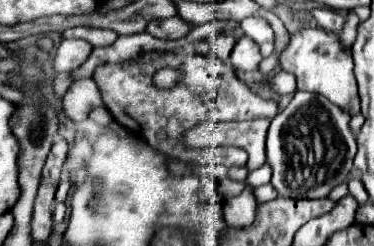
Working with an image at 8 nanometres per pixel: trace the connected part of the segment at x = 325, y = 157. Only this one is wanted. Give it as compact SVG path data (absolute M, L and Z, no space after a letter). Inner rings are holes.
M295 92L289 106L275 116L267 132L267 164L273 170L271 186L283 198L327 198L329 192L347 182L357 154L357 142L349 126L351 114L331 104L317 92ZM341 116L341 130L337 118Z

